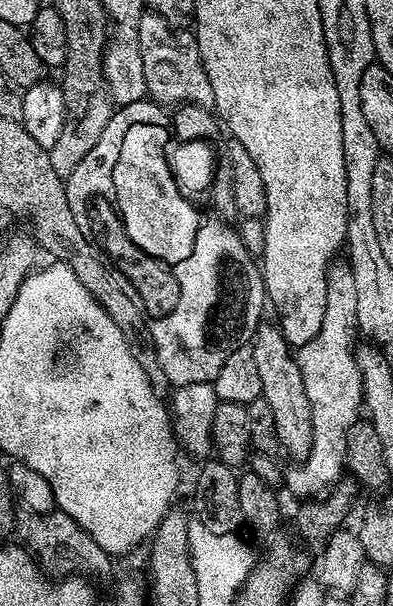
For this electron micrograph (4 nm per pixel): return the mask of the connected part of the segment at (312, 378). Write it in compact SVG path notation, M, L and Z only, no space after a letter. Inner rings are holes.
M337 261L330 262L327 268L327 305L323 309L323 325L319 329L319 333L315 333L315 337L311 337L311 341L307 341L303 346L296 348L295 358L299 365L299 373L303 373L303 389L307 389L307 401L311 401L311 425L313 426L313 440L311 441L311 453L306 459L300 460L293 468L284 472L284 486L289 486L289 491L293 495L309 495L305 497L321 497L330 490L331 485L337 485L342 482L343 476L346 474L347 468L345 466L345 454L347 453L347 435L349 428L354 423L358 422L359 415L357 410L360 412L363 407L363 396L361 394L361 374L359 373L359 365L357 364L357 356L354 351L355 342L353 343L353 333L355 334L355 320L357 317L357 290L355 289L355 277L353 271L349 267L348 262Z

